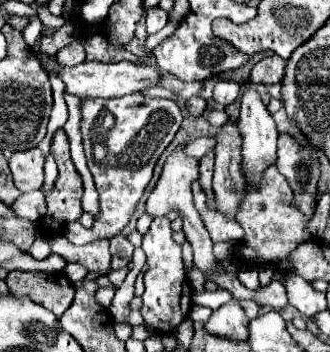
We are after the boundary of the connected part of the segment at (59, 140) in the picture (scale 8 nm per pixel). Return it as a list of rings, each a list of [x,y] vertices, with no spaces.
[[[63,129],[55,131],[51,149],[55,153],[55,161],[59,167],[59,177],[55,179],[53,191],[45,197],[47,211],[59,211],[59,215],[77,215],[77,219],[83,215],[81,209],[81,195],[83,195],[83,183],[81,175],[77,173],[71,155],[69,155],[69,141]]]

